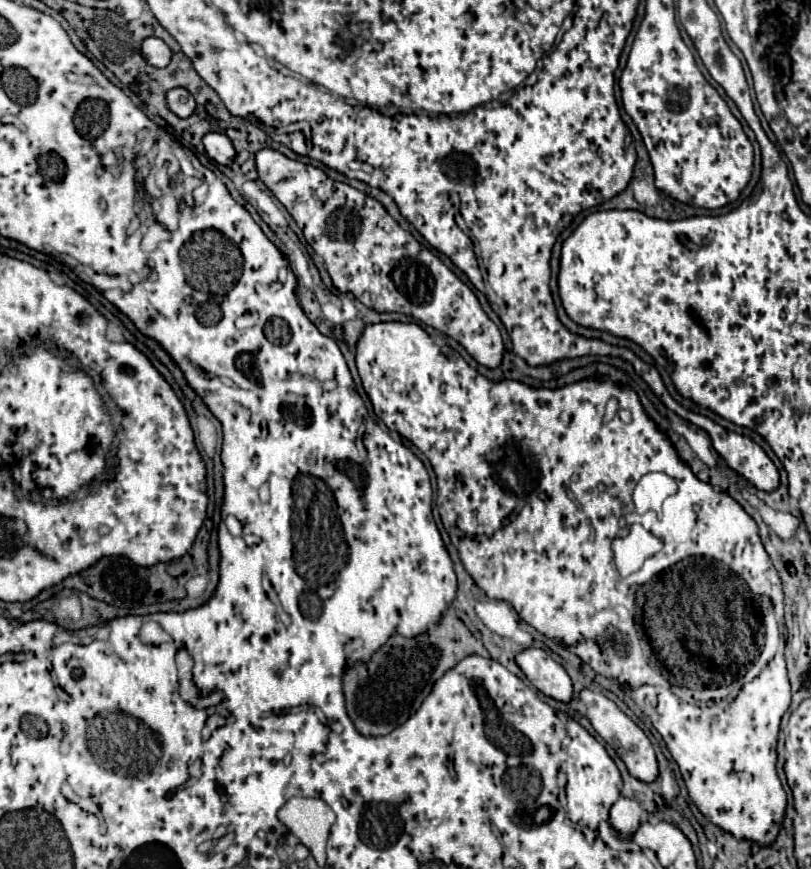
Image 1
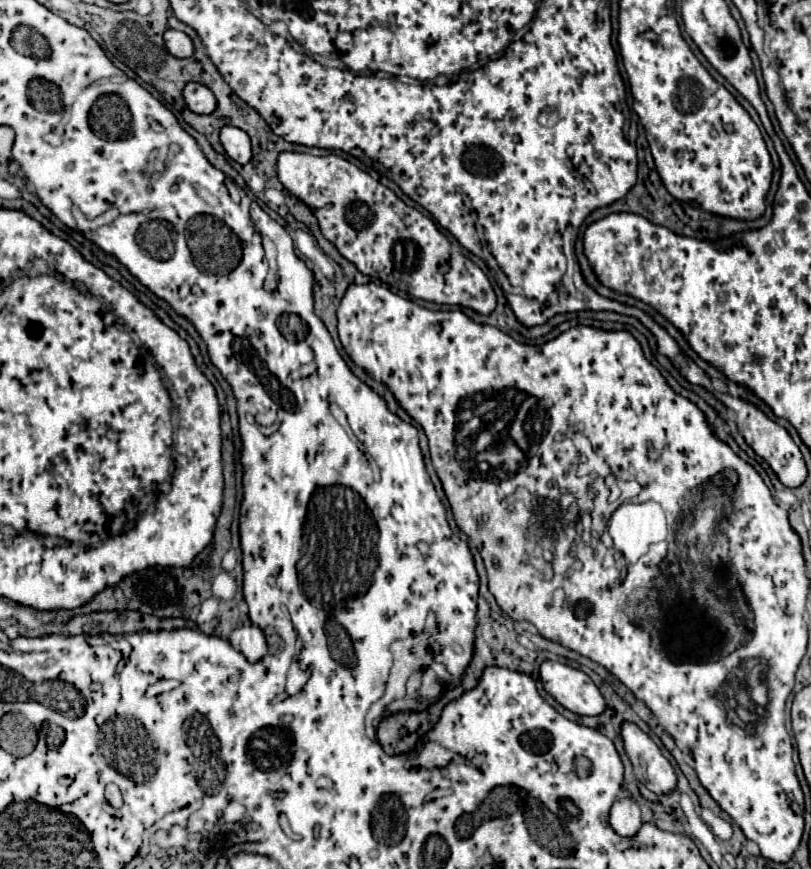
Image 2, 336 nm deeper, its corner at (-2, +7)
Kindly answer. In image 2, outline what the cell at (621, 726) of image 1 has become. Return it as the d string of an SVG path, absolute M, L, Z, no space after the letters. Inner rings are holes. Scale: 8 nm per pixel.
M633 722L621 724L621 738L633 764L635 778L655 794L671 792L677 784L677 776L659 746Z

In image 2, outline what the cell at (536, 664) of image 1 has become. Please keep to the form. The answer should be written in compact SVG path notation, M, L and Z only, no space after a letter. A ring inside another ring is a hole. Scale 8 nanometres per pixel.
M545 660L539 674L545 692L573 714L597 716L605 710L603 696L585 672L561 662Z

